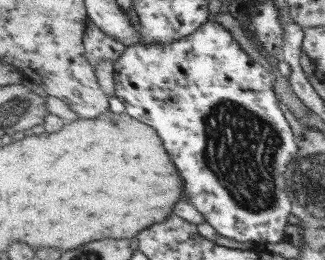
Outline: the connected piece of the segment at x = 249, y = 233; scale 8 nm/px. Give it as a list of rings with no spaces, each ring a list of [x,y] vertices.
[[[211,20],[198,33],[182,39],[174,44],[164,45],[146,45],[138,44],[129,47],[122,59],[119,59],[115,64],[114,79],[116,82],[116,94],[126,106],[126,111],[142,122],[149,123],[160,132],[160,137],[164,139],[166,148],[172,156],[173,161],[181,172],[185,184],[185,200],[198,208],[200,212],[206,215],[207,222],[212,225],[218,234],[233,238],[240,242],[251,242],[253,244],[259,241],[266,243],[273,242],[274,244],[280,241],[288,240],[286,236],[286,228],[290,224],[290,216],[292,216],[292,207],[294,202],[290,192],[289,178],[286,178],[288,168],[293,164],[294,159],[300,152],[299,140],[284,114],[284,110],[280,108],[278,101],[279,94],[276,88],[276,79],[262,64],[254,62],[252,56],[240,46],[240,42],[234,38],[234,34],[224,28],[220,22]]]

